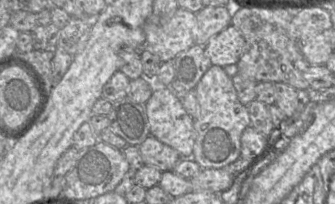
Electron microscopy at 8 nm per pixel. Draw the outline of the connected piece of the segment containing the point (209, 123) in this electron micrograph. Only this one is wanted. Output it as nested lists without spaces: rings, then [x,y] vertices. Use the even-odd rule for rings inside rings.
[[[212,65],[194,90],[199,110],[198,117],[194,119],[196,140],[192,158],[202,169],[224,168],[240,157],[241,135],[244,129],[250,126],[248,108],[239,101],[232,78],[221,66]]]

